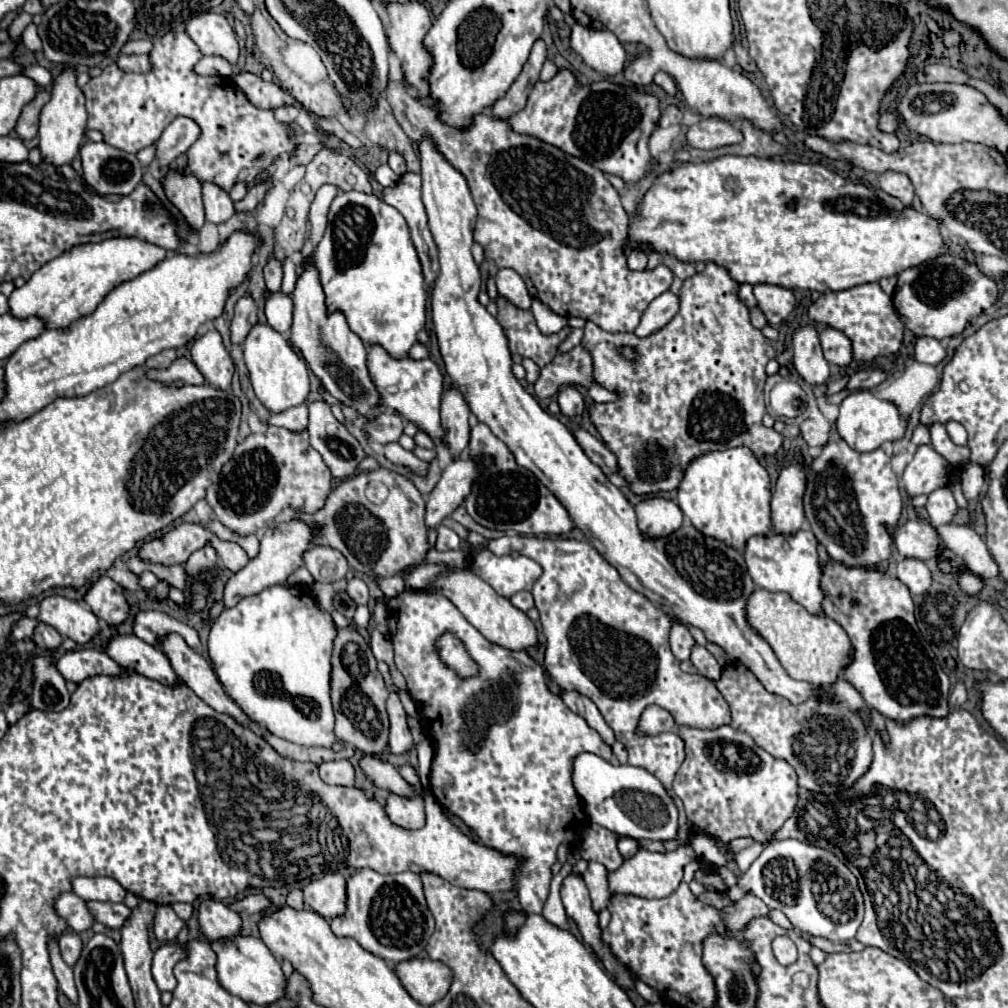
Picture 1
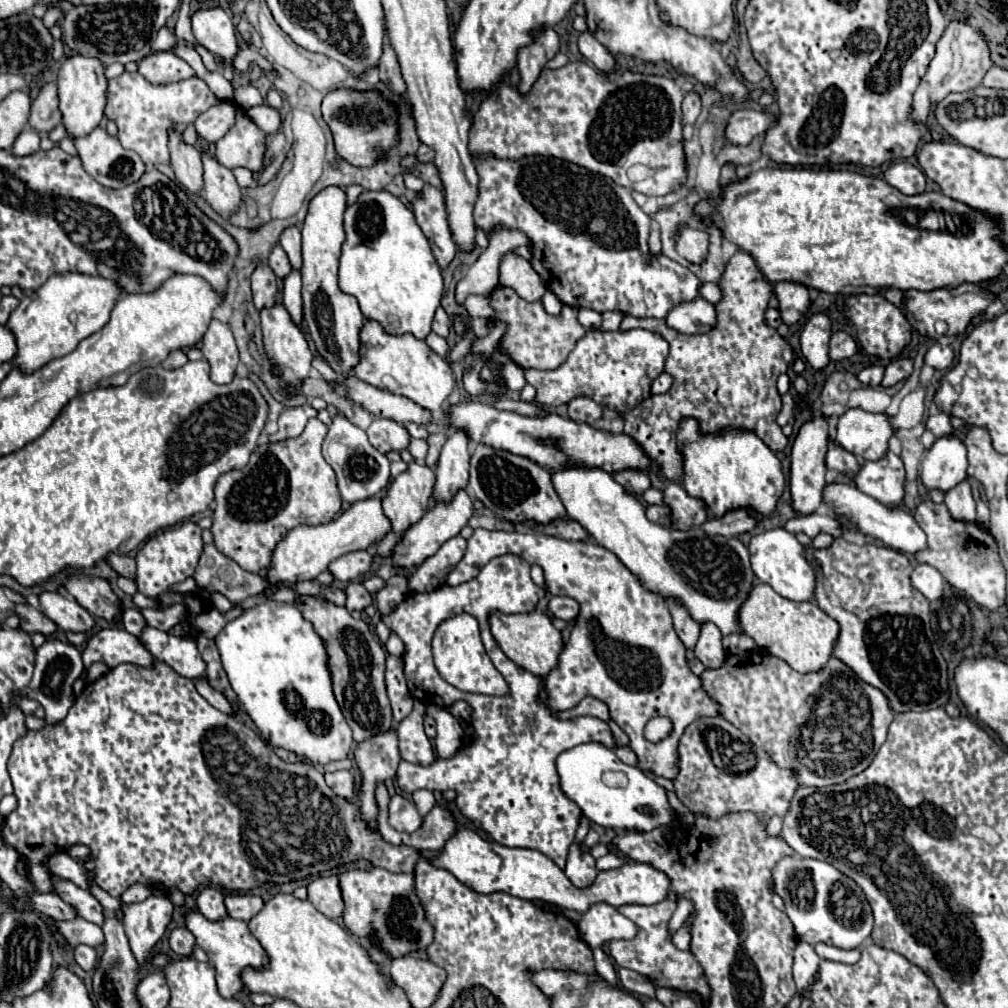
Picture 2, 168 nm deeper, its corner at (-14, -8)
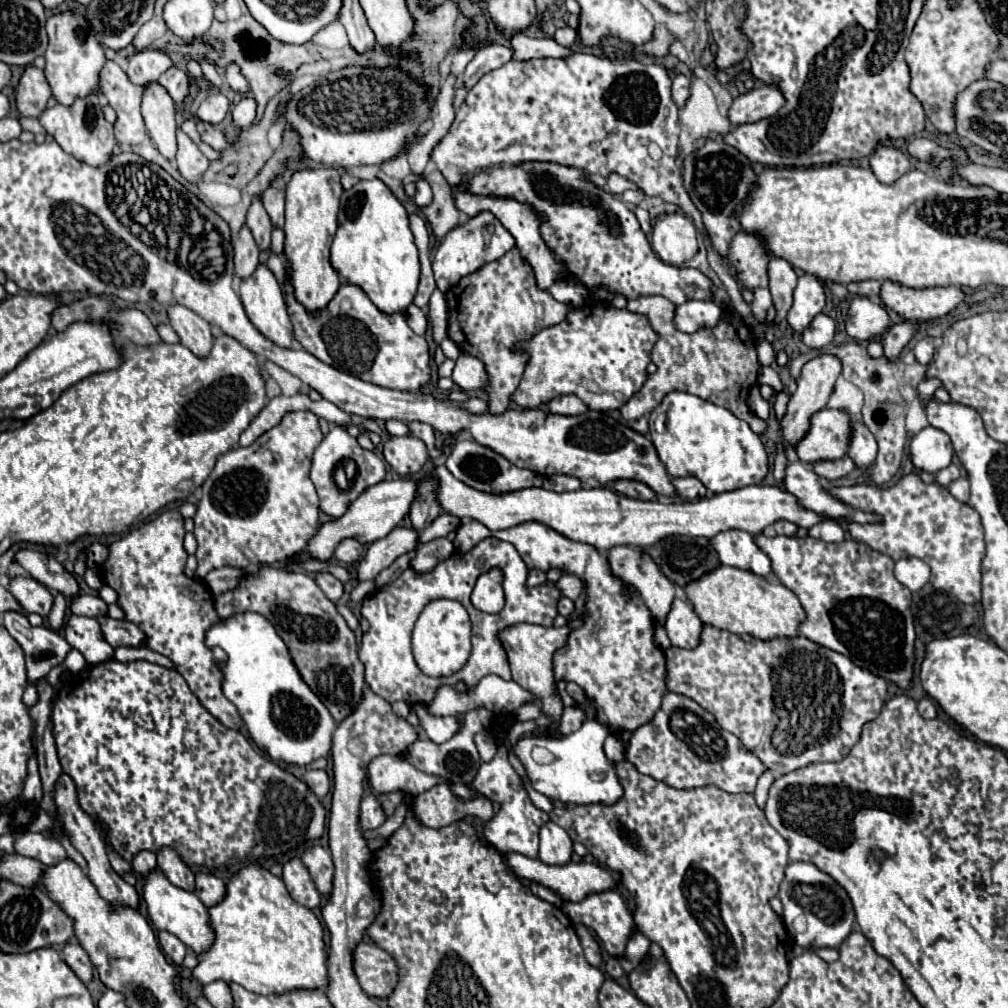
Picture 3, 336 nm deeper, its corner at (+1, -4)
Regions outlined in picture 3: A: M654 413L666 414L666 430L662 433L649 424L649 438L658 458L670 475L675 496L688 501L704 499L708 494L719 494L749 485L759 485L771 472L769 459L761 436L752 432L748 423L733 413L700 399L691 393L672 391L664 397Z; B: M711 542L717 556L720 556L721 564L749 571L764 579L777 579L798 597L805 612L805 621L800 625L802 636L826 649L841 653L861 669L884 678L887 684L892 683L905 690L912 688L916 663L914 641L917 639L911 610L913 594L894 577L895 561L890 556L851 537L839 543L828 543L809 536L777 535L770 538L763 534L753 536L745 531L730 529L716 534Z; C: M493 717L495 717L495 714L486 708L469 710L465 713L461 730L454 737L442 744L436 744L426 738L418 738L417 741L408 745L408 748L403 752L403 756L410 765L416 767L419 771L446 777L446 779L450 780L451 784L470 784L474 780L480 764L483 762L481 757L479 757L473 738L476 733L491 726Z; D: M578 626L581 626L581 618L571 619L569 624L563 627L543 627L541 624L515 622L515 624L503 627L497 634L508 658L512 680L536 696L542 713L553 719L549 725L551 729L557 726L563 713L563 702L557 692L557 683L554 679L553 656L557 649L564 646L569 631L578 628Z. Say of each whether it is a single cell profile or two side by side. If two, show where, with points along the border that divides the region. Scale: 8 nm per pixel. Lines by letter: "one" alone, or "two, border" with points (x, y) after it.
A: two, border (671, 478), (675, 476), (695, 476), (708, 493)
B: two, border (754, 536), (753, 539), (757, 546), (769, 558), (774, 578)
C: one
D: one

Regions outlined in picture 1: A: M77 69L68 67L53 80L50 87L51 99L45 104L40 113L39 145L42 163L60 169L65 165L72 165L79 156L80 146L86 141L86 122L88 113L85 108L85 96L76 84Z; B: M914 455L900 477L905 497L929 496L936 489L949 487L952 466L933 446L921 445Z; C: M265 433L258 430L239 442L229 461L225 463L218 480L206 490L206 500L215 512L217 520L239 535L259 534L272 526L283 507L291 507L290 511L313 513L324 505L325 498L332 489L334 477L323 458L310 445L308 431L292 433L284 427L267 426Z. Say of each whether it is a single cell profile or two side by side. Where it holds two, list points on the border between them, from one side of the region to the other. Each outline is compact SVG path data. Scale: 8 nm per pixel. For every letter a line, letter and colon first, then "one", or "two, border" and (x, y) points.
A: one
B: one
C: one

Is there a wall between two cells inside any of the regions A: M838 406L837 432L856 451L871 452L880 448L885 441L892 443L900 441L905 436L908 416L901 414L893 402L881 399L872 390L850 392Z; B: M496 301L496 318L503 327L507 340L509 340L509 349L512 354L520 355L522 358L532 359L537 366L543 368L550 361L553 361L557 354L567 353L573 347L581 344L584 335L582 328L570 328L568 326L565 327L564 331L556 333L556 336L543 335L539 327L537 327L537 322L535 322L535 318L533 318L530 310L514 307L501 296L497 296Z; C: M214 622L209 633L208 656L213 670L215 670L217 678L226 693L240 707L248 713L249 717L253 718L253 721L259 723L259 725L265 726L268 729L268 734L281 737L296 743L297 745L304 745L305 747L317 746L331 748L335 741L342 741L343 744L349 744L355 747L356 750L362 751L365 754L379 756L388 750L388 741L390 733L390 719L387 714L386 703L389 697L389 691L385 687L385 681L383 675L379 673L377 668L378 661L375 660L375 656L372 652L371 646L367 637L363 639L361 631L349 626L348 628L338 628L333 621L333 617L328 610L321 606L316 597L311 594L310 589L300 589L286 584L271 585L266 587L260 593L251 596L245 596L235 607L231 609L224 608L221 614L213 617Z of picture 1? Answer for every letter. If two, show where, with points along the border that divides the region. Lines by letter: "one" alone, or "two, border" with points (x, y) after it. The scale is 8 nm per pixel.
A: one
B: two, border (572, 328), (557, 346), (558, 353)
C: two, border (338, 628), (332, 646), (330, 680), (330, 699), (334, 717), (333, 732), (336, 739)

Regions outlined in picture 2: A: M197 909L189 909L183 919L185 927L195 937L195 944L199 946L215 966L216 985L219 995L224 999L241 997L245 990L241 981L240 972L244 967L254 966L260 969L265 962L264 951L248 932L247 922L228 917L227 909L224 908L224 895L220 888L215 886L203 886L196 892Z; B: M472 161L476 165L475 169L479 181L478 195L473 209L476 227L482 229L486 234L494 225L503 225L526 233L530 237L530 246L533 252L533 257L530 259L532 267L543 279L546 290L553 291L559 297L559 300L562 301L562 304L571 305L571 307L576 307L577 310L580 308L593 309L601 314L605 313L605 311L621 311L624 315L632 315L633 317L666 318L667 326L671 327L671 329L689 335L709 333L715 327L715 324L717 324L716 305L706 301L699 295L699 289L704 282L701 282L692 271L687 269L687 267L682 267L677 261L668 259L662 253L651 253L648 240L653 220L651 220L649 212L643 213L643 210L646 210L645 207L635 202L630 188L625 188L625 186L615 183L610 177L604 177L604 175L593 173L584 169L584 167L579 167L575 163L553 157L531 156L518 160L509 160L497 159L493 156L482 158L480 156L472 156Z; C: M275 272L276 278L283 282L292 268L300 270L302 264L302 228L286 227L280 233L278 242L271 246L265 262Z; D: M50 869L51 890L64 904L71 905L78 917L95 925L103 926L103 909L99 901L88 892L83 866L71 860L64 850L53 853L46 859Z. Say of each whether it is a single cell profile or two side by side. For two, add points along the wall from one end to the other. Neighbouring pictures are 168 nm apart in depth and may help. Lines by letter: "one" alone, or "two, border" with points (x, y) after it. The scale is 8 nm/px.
A: two, border (198, 908), (211, 920), (218, 920), (227, 916)
B: two, border (699, 296), (677, 304), (666, 317)
C: two, border (278, 241), (286, 254), (292, 267)
D: two, border (50, 872), (52, 871), (68, 878), (87, 889)

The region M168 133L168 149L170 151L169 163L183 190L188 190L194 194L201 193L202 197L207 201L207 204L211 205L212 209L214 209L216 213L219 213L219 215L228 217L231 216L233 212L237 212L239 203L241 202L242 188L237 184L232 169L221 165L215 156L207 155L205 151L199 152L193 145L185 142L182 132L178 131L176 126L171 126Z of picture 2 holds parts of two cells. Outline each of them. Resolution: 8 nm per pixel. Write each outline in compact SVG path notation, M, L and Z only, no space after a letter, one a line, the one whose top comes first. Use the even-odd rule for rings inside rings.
M176 126L169 128L170 165L183 190L200 194L203 188L203 162L200 152L183 139Z
M200 152L203 162L202 197L219 215L228 217L238 211L241 202L240 185L232 173L232 169L221 165L213 155Z

